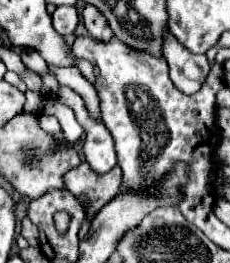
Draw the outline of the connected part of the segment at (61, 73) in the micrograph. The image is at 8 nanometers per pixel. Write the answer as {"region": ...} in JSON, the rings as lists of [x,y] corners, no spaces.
{"region":[[[48,66],[48,72],[56,76],[60,86],[68,86],[76,94],[80,94],[84,98],[84,104],[88,106],[90,114],[94,118],[100,118],[100,98],[96,94],[94,86],[80,74],[78,68],[54,68],[54,66]]]}

